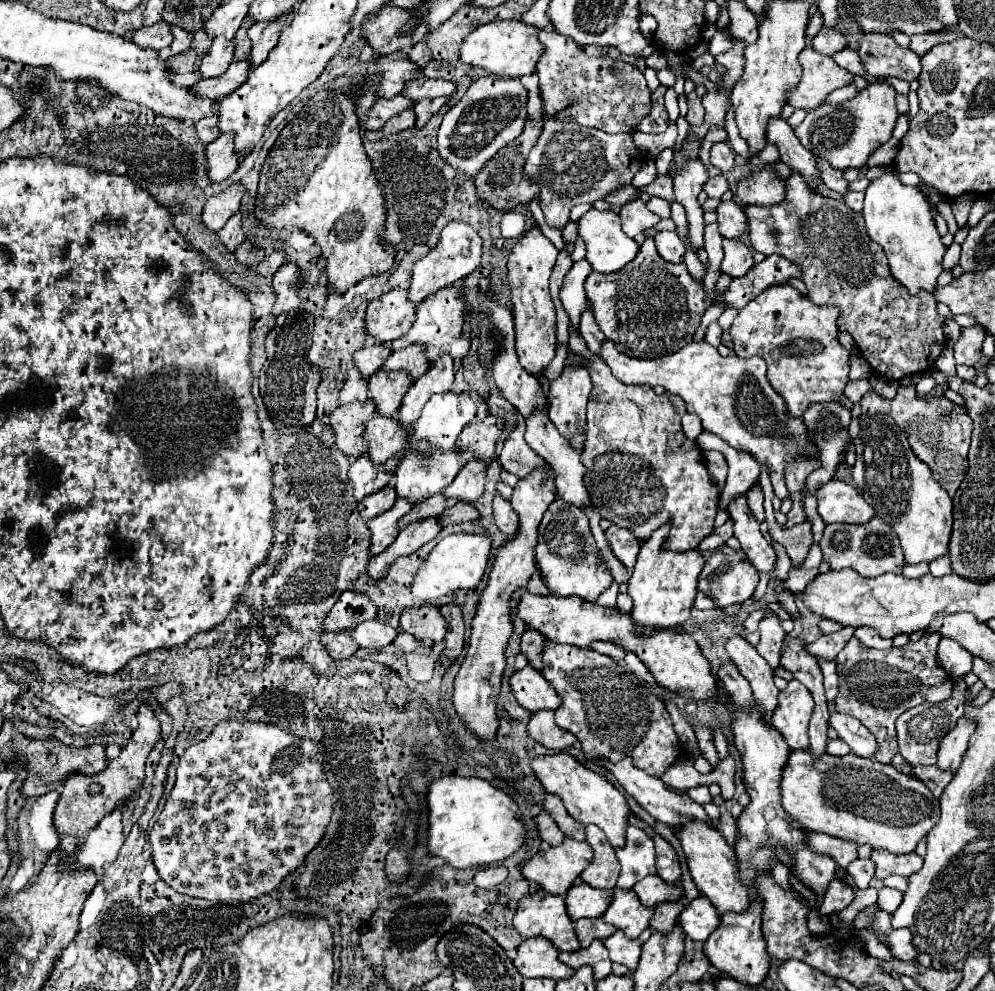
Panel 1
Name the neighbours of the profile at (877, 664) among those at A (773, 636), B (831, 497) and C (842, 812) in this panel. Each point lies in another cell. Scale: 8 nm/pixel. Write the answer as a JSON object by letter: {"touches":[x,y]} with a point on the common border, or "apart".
{"A":"apart","B":"apart","C":{"touches":[881,761]}}

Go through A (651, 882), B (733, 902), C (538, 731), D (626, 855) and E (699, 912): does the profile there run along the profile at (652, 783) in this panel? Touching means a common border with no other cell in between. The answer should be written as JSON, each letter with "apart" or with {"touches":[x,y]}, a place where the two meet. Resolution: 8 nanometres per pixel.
{"A":"apart","B":{"touches":[699,821]},"C":"apart","D":"apart","E":"apart"}

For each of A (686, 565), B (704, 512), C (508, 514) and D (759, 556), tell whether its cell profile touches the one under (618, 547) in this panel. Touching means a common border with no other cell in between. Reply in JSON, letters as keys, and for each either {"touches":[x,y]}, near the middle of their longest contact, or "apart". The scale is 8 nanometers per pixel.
{"A":{"touches":[637,556]},"B":{"touches":[629,531]},"C":"apart","D":"apart"}

